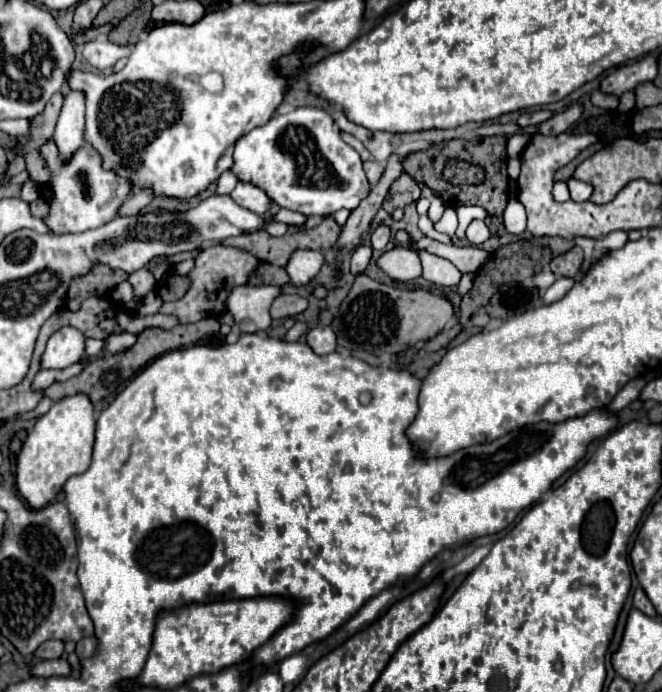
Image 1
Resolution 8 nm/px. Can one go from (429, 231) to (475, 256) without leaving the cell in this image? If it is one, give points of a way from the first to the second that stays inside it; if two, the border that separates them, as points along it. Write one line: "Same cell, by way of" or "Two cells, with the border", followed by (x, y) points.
Two cells, with the border (424, 236), (430, 237), (430, 239), (436, 239), (436, 241), (440, 241), (440, 243), (444, 243), (445, 245), (454, 246)

